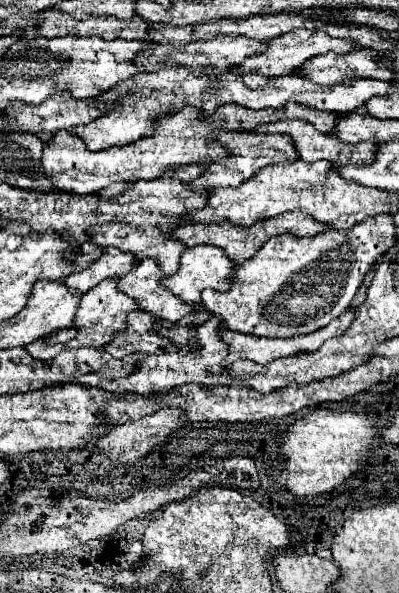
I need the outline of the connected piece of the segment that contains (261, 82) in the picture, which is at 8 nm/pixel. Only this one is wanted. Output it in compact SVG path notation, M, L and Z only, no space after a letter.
M247 72L247 74L241 74L241 76L243 76L243 82L247 84L247 88L251 88L251 90L265 88L265 84L269 84L269 80L271 80L267 76L261 76L261 74L255 74L255 72Z

